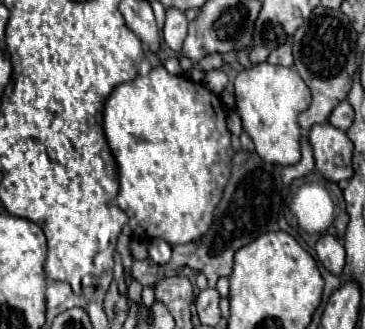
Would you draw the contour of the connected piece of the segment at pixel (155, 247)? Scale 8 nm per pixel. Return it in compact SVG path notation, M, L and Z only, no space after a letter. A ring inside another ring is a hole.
M153 238L149 242L149 256L151 256L151 260L155 260L157 264L163 266L171 258L171 244L167 244L161 238Z

